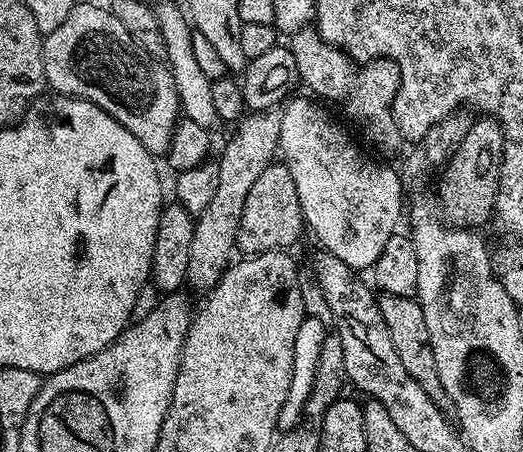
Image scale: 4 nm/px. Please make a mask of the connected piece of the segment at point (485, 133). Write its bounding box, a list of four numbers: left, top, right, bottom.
[438,117,504,229]

